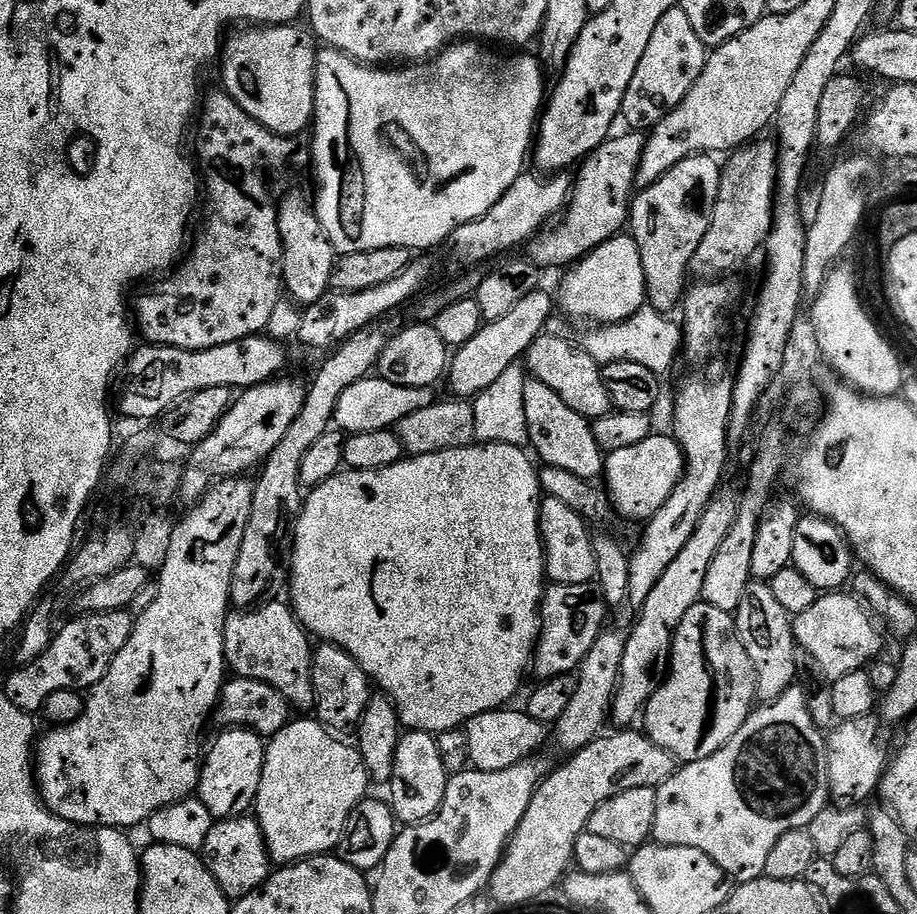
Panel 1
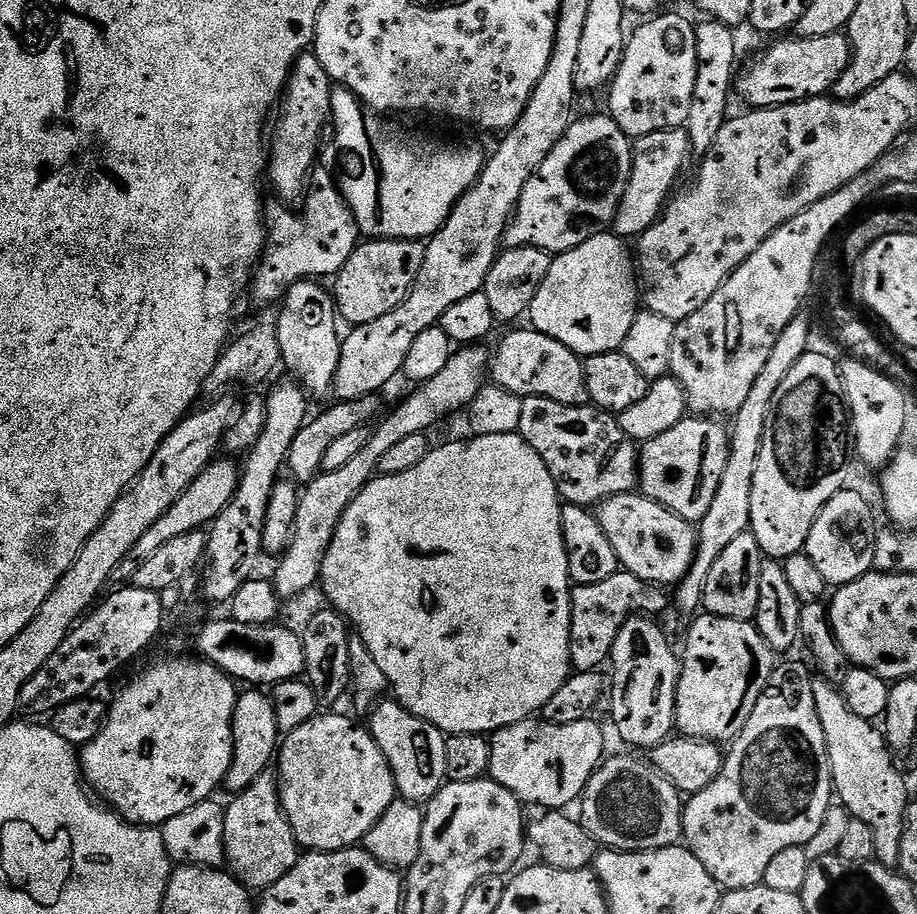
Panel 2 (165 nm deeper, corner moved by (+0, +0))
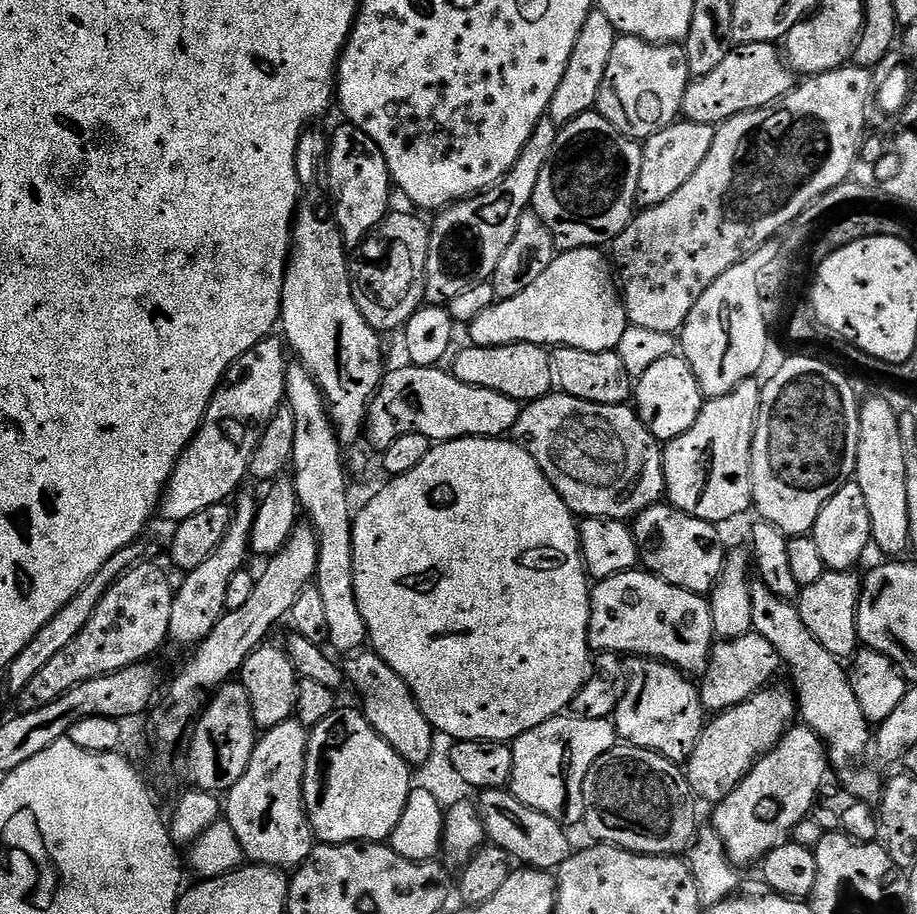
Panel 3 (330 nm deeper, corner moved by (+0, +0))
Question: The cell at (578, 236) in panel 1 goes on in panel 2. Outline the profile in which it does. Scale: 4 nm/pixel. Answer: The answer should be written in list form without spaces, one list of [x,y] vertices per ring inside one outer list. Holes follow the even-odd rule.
[[[687,127],[658,130],[654,134],[635,137],[632,146],[632,173],[626,194],[622,194],[622,202],[616,211],[615,235],[635,238],[656,224],[673,195],[672,187],[679,182],[680,171],[687,166],[691,152],[692,143]]]

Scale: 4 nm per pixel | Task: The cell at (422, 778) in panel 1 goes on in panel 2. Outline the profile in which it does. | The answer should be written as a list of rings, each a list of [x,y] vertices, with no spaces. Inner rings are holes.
[[[385,698],[370,713],[370,731],[378,750],[386,758],[396,783],[397,793],[403,799],[423,805],[433,800],[448,780],[446,774],[446,742],[448,736],[442,730],[430,726],[422,718],[410,714],[394,698]]]

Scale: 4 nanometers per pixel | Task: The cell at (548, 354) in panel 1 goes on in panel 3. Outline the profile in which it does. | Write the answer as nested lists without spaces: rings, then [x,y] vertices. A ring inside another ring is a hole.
[[[507,344],[493,348],[467,347],[451,357],[453,360],[450,371],[462,382],[470,386],[494,390],[498,394],[506,394],[512,400],[521,402],[537,400],[553,391],[552,357],[547,347],[539,344]]]

